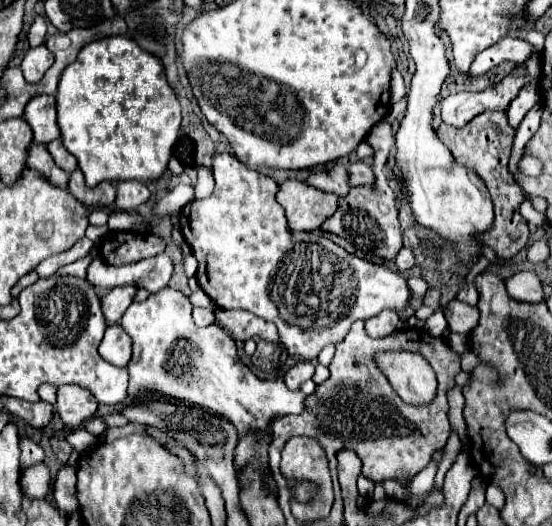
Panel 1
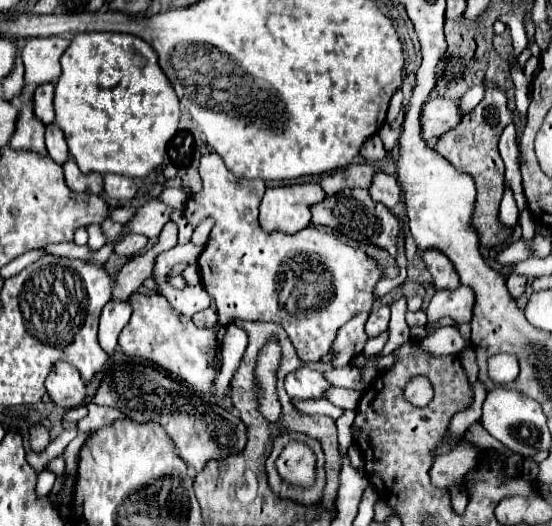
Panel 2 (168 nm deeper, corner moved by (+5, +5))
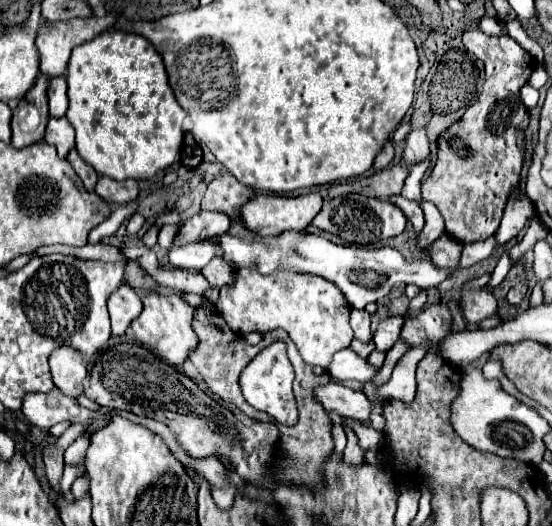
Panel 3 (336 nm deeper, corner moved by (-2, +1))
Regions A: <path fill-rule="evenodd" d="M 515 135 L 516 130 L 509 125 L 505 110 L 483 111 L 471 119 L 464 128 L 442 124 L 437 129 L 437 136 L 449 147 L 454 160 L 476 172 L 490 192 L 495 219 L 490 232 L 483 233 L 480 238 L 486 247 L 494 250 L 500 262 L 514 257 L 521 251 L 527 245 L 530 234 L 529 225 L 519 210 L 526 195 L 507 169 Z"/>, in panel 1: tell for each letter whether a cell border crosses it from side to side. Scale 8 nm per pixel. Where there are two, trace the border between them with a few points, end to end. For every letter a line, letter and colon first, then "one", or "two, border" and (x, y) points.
A: one

